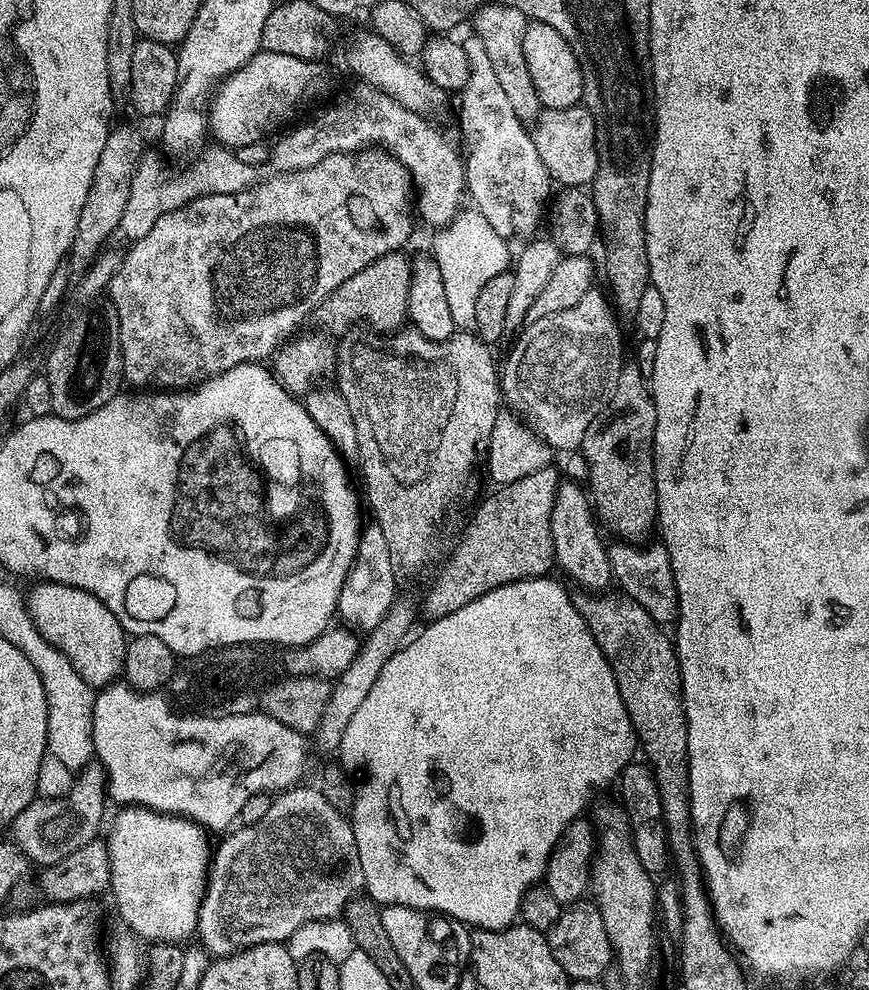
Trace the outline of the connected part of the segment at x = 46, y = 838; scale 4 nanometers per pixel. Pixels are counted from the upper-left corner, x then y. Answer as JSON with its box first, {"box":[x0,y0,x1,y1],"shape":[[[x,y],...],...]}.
{"box":[10,762,106,865],"shape":[[[93,762],[79,773],[67,796],[63,798],[37,798],[18,818],[14,818],[10,829],[16,847],[26,854],[33,865],[57,864],[62,858],[74,854],[82,846],[101,835],[100,823],[104,820],[106,805],[106,777],[99,763]]]}

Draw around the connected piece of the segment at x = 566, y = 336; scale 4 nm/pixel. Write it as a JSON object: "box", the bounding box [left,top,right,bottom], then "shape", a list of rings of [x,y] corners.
{"box":[499,290,626,449],"shape":[[[593,290],[586,293],[575,306],[525,323],[519,333],[521,336],[516,340],[516,349],[509,354],[505,364],[503,361],[499,373],[503,403],[518,414],[549,448],[579,449],[590,422],[594,422],[594,418],[610,402],[614,386],[618,386],[618,374],[626,363],[620,330],[616,324],[618,325],[618,320],[609,297],[605,293],[603,296],[599,290]]]}

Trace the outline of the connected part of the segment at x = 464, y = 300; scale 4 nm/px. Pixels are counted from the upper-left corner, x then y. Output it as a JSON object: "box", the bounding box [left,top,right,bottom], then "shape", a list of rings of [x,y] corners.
{"box":[430,210,509,330],"shape":[[[461,210],[448,224],[435,233],[430,255],[436,260],[442,274],[442,283],[446,290],[447,305],[450,306],[451,317],[455,327],[460,330],[475,329],[474,305],[482,286],[494,278],[494,274],[509,271],[509,241],[505,237],[494,234],[494,226],[482,218],[475,210]]]}

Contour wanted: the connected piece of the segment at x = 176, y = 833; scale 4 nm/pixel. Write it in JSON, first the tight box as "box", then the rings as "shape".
{"box":[106,806,210,944],"shape":[[[124,806],[112,820],[112,829],[106,832],[110,858],[110,896],[116,899],[116,912],[129,933],[144,942],[180,944],[196,932],[198,910],[208,884],[210,867],[209,833],[192,820],[182,816],[166,816],[149,808]]]}

